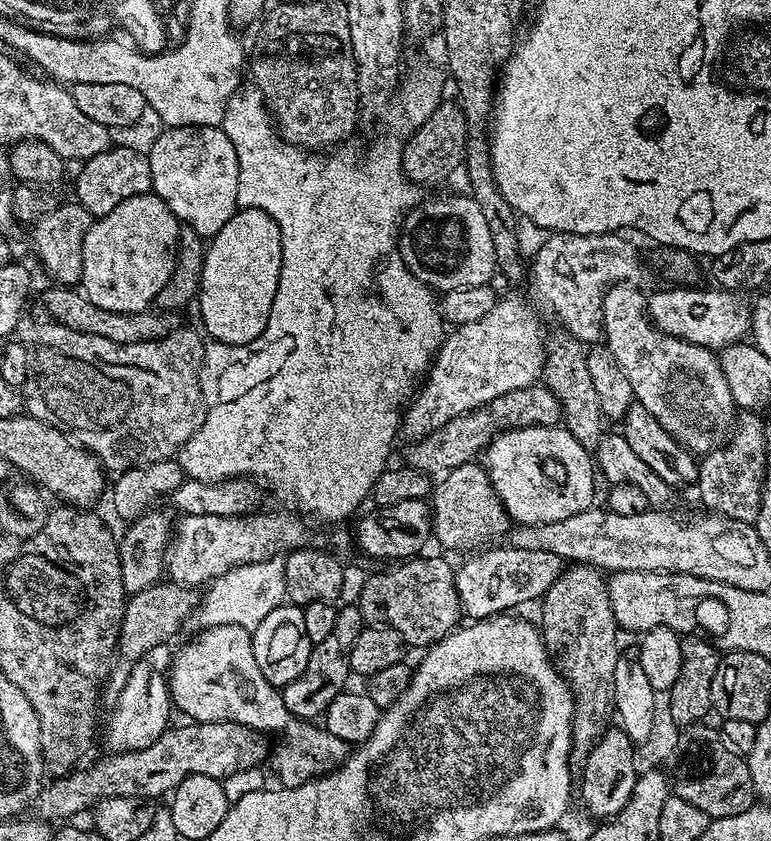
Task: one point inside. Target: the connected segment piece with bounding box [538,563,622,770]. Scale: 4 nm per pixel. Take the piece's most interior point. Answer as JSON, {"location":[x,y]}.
{"location":[577,623]}

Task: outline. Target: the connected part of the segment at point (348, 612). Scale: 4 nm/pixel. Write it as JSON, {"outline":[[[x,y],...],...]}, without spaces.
{"outline":[[[356,606],[341,607],[337,611],[332,633],[322,642],[312,645],[306,670],[302,670],[302,674],[294,678],[294,682],[285,684],[282,689],[286,710],[290,710],[292,716],[309,722],[315,721],[323,717],[336,695],[345,691],[347,684],[344,683],[347,682],[348,676],[350,677],[350,650],[354,642],[358,642],[358,634],[365,626],[365,620]]]}

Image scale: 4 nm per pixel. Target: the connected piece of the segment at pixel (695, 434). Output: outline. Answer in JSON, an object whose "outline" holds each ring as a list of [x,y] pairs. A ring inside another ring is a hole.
{"outline":[[[629,281],[609,285],[603,298],[602,336],[605,347],[608,347],[618,362],[619,369],[629,379],[633,399],[650,410],[662,430],[666,430],[681,447],[693,454],[712,452],[728,439],[728,433],[732,431],[738,415],[738,407],[731,396],[717,353],[713,349],[687,344],[682,339],[658,331],[647,312],[647,297],[636,286]]]}

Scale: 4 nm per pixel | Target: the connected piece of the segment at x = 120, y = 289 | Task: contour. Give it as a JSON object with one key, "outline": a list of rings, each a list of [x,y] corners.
{"outline":[[[145,194],[135,196],[134,198],[126,198],[118,206],[114,206],[114,210],[110,210],[110,214],[93,219],[90,230],[86,234],[86,238],[82,242],[82,274],[80,275],[79,287],[85,296],[90,298],[90,302],[94,302],[94,306],[98,306],[104,310],[111,312],[121,312],[122,314],[130,314],[131,312],[146,312],[153,307],[152,303],[157,303],[158,297],[163,293],[166,282],[170,278],[170,274],[174,270],[174,262],[176,261],[176,244],[180,240],[180,221],[176,215],[166,206],[166,202],[162,202],[162,198],[155,194]]]}

